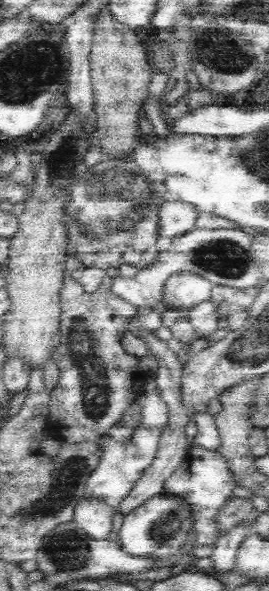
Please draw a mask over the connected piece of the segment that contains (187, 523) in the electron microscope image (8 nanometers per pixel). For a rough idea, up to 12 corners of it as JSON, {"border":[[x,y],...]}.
{"border":[[161,493],[125,514],[119,544],[168,559],[193,531],[193,510]]}

